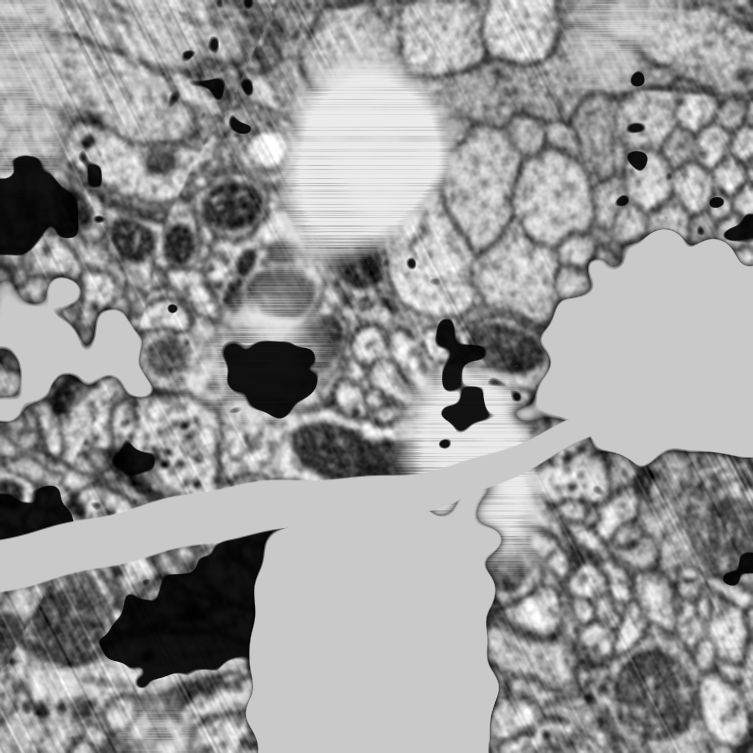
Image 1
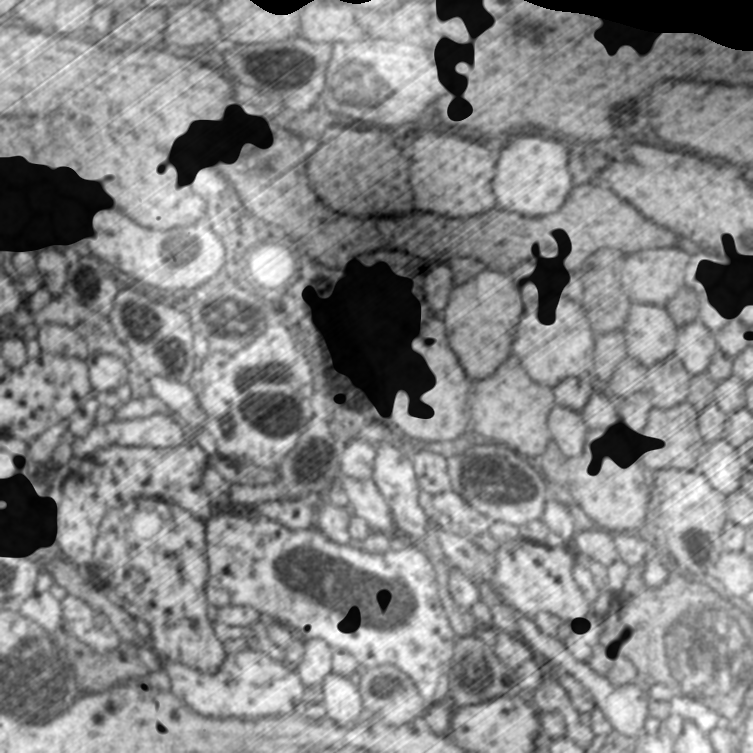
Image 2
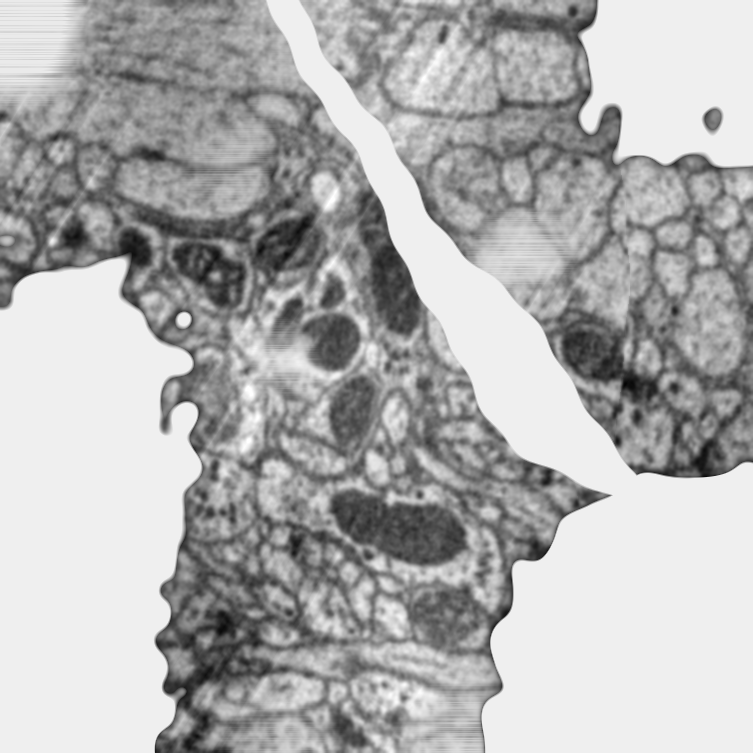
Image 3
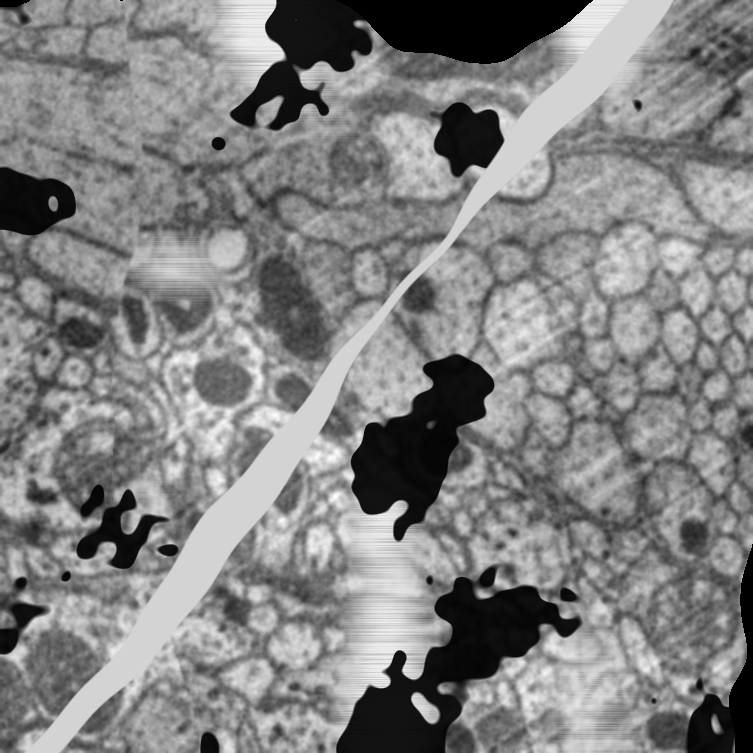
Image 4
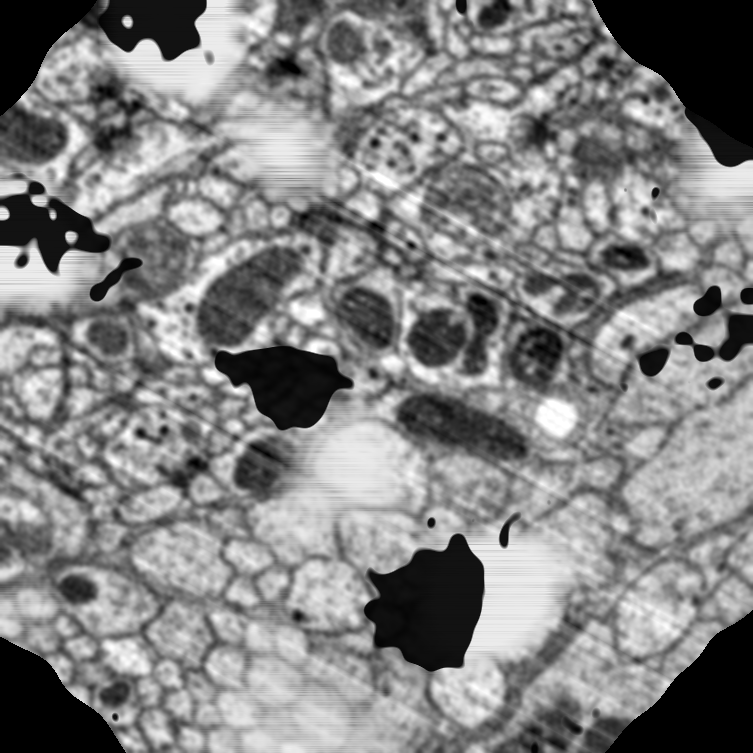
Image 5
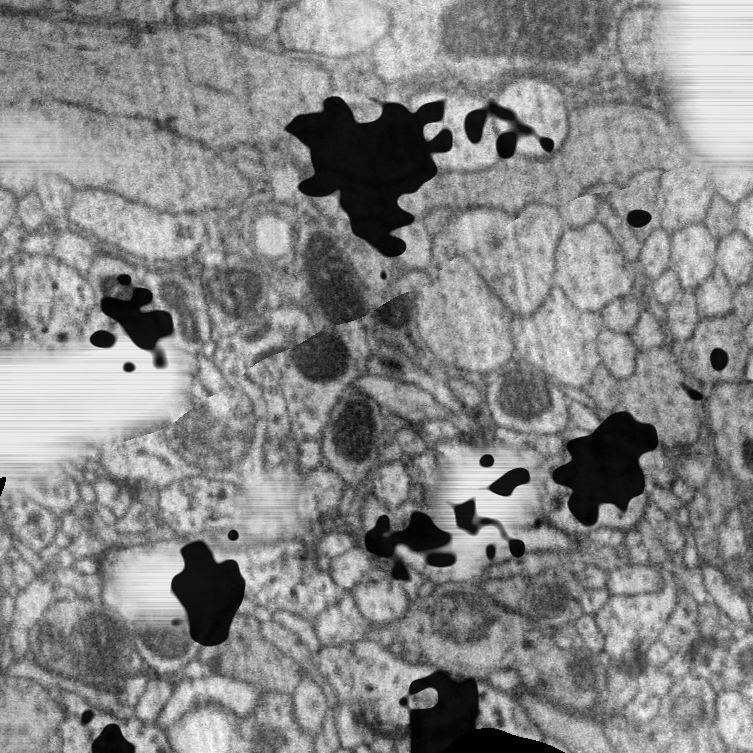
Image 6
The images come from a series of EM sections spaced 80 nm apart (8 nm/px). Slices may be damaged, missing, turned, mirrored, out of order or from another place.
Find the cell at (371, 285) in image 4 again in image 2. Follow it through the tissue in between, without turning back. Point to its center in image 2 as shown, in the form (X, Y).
(439, 281)

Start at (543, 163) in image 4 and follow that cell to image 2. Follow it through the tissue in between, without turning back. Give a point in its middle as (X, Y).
(531, 177)

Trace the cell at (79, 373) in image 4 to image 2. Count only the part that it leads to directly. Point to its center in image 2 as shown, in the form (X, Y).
(106, 372)

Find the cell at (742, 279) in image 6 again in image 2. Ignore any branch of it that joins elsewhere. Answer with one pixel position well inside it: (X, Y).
(696, 346)

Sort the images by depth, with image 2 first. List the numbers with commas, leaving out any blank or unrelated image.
2, 1, 3, 5, 6, 4

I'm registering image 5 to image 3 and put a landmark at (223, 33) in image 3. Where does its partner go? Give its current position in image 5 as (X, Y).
(744, 453)

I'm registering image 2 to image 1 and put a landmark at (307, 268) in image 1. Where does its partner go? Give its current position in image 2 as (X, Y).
(302, 393)

